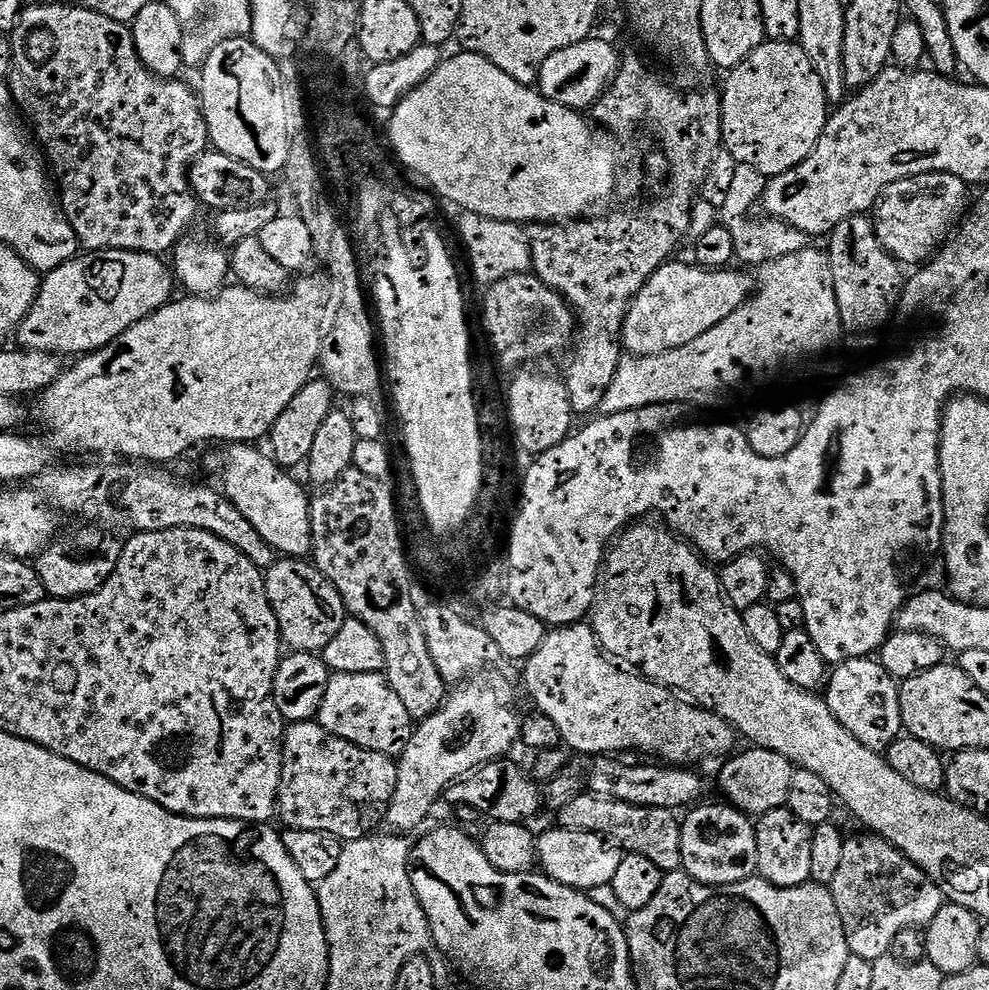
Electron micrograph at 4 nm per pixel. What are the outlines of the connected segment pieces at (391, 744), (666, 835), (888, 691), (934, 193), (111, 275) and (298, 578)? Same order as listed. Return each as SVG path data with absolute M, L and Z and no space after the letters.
M379 672L374 674L335 673L326 686L318 722L327 732L342 738L346 742L393 758L399 758L404 753L414 731L414 721L410 710L406 710L406 706L402 706L402 698L398 698L398 694L394 694L394 690L388 685L387 675Z
M584 790L581 796L566 801L560 808L558 820L559 827L566 830L607 836L609 840L619 844L625 853L650 858L650 862L654 862L654 866L658 866L665 874L679 872L684 867L681 823L681 817L671 808L638 806L609 796L597 796L591 790Z
M863 656L835 665L826 681L826 699L834 718L870 750L883 753L901 735L904 723L900 684L880 665L879 659Z
M927 172L900 179L884 189L876 207L876 233L889 253L903 265L922 264L930 260L946 244L970 210L969 185L949 172Z
M117 248L73 256L41 279L36 301L32 304L32 309L24 315L18 329L19 347L39 352L55 352L64 358L80 358L114 342L114 338L130 330L134 322L142 322L142 318L154 314L163 304L173 299L174 272L167 263L164 265L160 260L163 259L159 255L150 252L127 252Z
M304 558L277 559L276 563L271 564L264 572L264 585L270 606L278 618L280 639L287 647L289 644L288 648L293 653L323 653L324 648L330 646L330 638L334 638L334 634L338 634L338 630L342 630L346 619L342 598L336 587L316 569L315 563Z

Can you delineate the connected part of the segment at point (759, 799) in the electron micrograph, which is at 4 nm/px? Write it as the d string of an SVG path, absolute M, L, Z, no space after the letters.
M752 746L749 749L749 752L737 751L721 763L725 763L720 768L720 792L725 796L723 799L749 818L759 818L770 810L788 807L790 790L798 771L796 765L769 748Z

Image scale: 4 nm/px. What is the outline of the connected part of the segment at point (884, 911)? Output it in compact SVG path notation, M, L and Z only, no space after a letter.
M864 834L868 836L852 836L840 848L840 861L836 864L836 869L832 872L832 881L830 887L832 897L834 898L834 906L838 906L838 914L842 918L842 926L846 930L846 942L848 943L848 951L853 957L856 956L860 960L868 960L867 962L875 962L881 960L882 957L889 955L893 951L892 948L896 944L896 939L903 932L908 932L911 928L920 928L919 930L927 929L928 924L934 922L934 916L938 914L938 910L942 910L942 906L946 902L944 891L940 889L936 883L925 874L918 865L910 859L906 854L902 854L902 850L894 847L889 840L875 834Z

